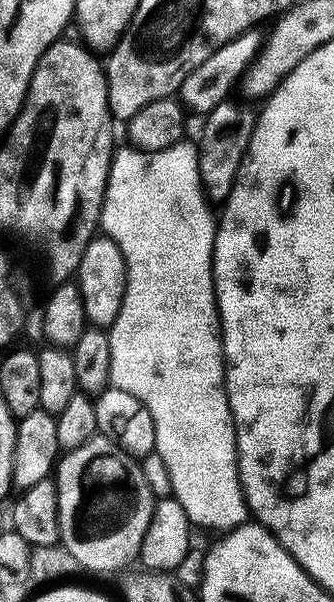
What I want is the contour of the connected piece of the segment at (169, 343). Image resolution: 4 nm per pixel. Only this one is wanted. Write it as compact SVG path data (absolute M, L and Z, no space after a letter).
M184 141L175 143L169 149L160 151L140 151L138 147L130 145L120 146L111 157L111 168L107 178L107 188L103 194L103 208L99 218L102 234L112 239L121 249L121 257L125 257L127 266L127 284L125 297L121 301L121 309L115 318L115 324L109 329L111 337L111 381L110 386L125 389L125 393L133 393L145 409L149 409L149 417L153 417L155 430L155 450L165 461L165 469L169 469L172 496L181 509L189 517L192 528L204 527L207 531L226 533L235 527L248 522L249 512L247 499L243 496L243 486L239 480L239 458L237 457L237 437L235 436L235 422L233 413L229 409L227 389L225 383L225 364L223 361L223 336L219 325L219 306L215 300L215 278L211 268L211 258L215 248L215 228L217 226L216 212L211 212L212 204L203 189L201 173L199 172L199 148L194 142Z

